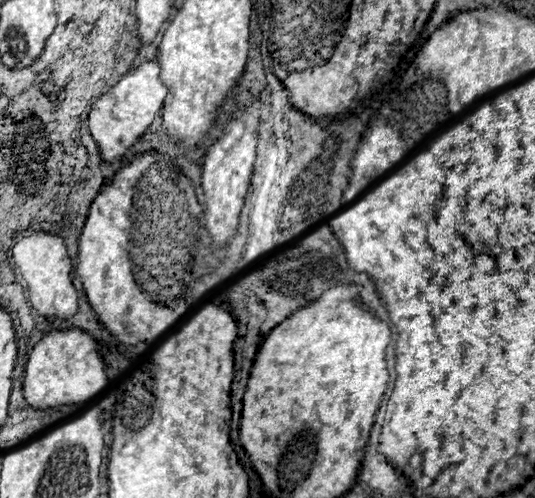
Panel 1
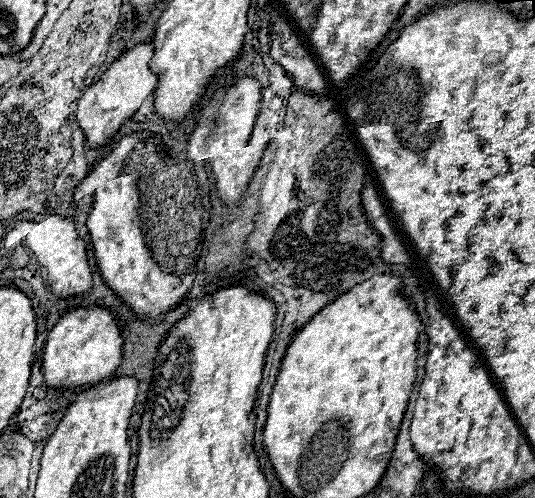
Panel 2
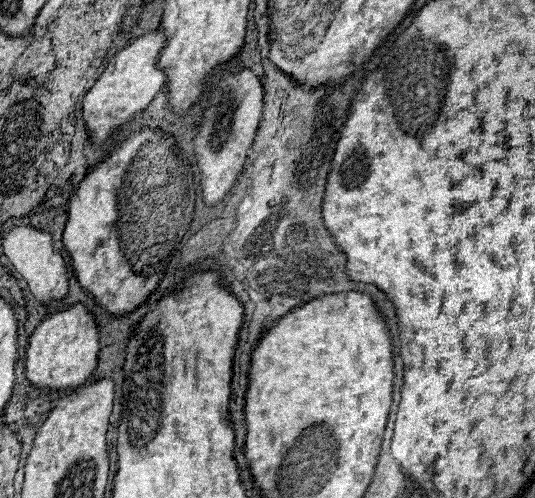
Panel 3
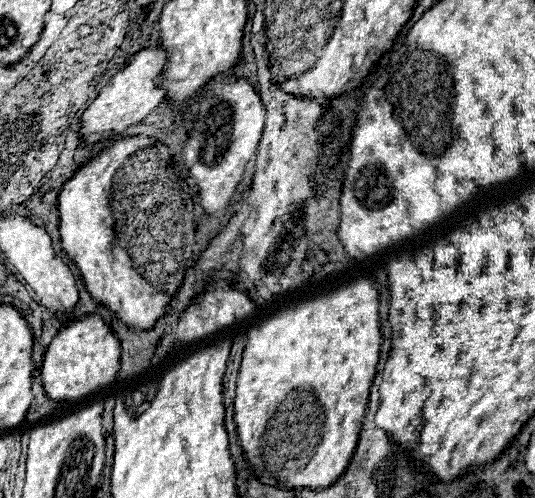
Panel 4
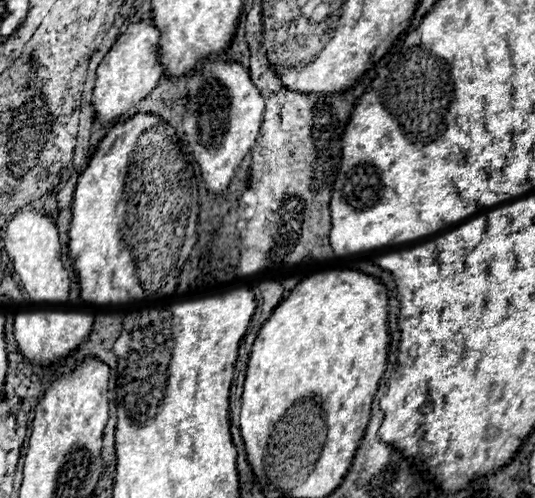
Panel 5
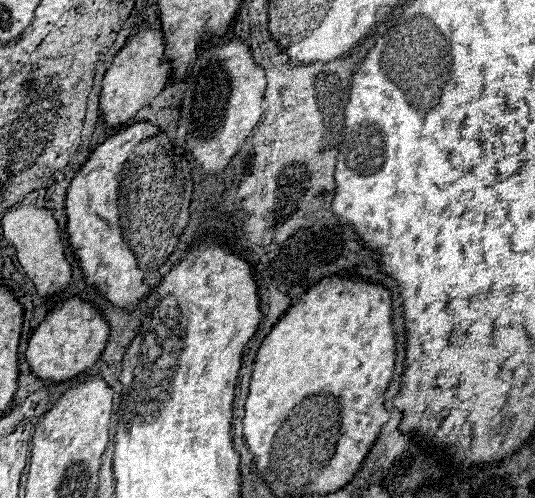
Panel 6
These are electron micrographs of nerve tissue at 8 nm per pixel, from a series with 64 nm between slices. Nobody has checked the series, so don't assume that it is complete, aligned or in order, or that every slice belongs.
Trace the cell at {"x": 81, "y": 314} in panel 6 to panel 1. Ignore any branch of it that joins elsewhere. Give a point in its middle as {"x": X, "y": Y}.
{"x": 66, "y": 367}

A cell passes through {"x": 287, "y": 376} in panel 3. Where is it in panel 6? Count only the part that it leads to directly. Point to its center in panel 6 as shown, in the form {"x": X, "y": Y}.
{"x": 314, "y": 406}

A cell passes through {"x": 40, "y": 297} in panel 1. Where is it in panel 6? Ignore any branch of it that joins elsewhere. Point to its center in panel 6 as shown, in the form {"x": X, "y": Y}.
{"x": 33, "y": 231}

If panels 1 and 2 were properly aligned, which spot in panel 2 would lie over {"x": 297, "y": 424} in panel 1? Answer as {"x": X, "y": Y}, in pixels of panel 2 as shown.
{"x": 325, "y": 425}

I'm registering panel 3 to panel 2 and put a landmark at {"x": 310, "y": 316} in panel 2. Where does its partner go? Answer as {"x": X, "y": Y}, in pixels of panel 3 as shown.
{"x": 279, "y": 320}

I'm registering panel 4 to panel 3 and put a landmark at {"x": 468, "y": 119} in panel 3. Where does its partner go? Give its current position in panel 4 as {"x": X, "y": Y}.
{"x": 483, "y": 151}

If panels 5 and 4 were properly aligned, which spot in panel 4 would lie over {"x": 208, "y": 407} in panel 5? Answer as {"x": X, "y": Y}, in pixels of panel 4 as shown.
{"x": 200, "y": 392}

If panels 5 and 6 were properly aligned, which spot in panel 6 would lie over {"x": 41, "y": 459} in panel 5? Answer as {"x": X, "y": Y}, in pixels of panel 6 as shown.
{"x": 43, "y": 474}

